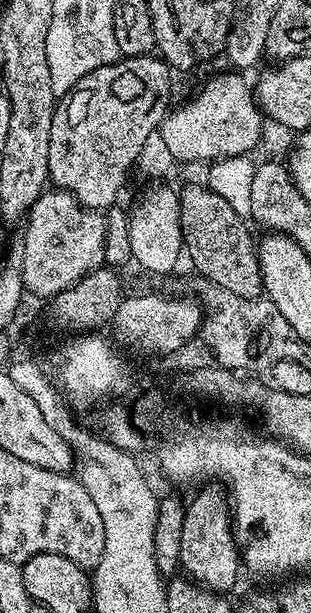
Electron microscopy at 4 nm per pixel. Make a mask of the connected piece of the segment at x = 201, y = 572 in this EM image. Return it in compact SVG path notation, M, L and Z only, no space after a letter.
M204 485L197 491L200 492L192 500L189 498L184 508L180 571L209 591L228 593L236 578L242 575L242 560L232 530L230 499L216 485Z

